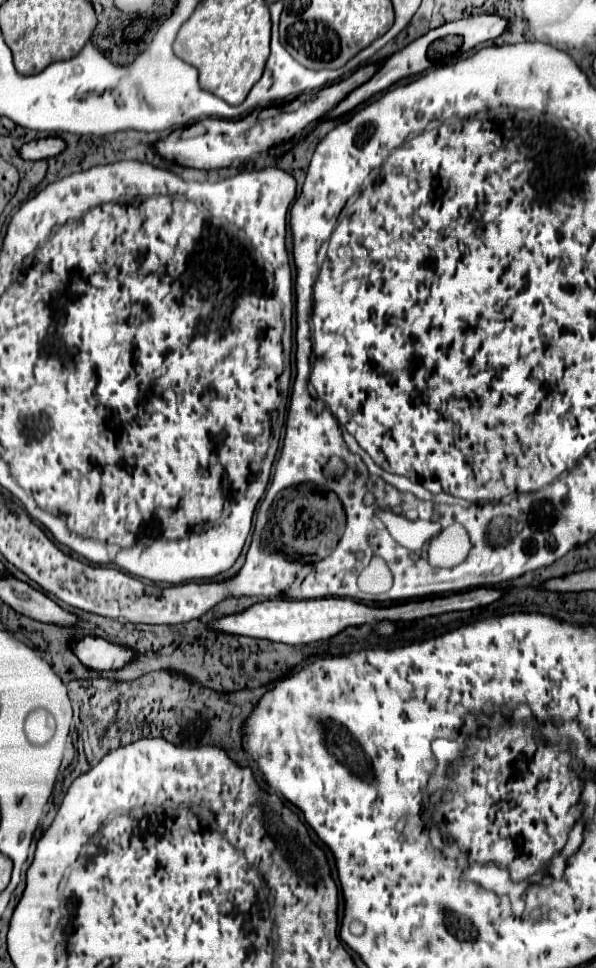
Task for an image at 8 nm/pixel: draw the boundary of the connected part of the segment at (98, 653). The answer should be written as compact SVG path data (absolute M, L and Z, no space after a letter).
M84 637L80 641L74 641L72 649L86 667L96 671L122 669L134 659L134 653L128 647L108 643L102 637Z

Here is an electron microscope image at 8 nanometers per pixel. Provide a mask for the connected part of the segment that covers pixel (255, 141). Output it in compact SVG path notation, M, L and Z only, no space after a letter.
M382 63L362 65L350 77L340 79L338 83L334 83L330 87L324 87L320 91L312 91L312 93L300 95L298 99L294 99L292 103L286 105L286 111L280 111L274 117L260 119L260 109L256 109L256 111L252 111L250 115L246 115L246 117L242 117L238 121L206 119L206 121L198 121L196 125L192 125L188 129L176 129L176 131L172 131L168 137L154 141L152 147L154 147L154 151L162 159L174 161L174 163L178 163L182 167L194 167L194 169L230 167L232 161L236 161L236 159L238 161L246 161L246 159L250 159L254 155L266 153L274 145L280 145L284 141L290 141L296 135L300 135L304 129L316 125L328 113L328 109L336 107L350 91L354 91L356 87L360 87L362 83L366 83L380 67L382 67Z

